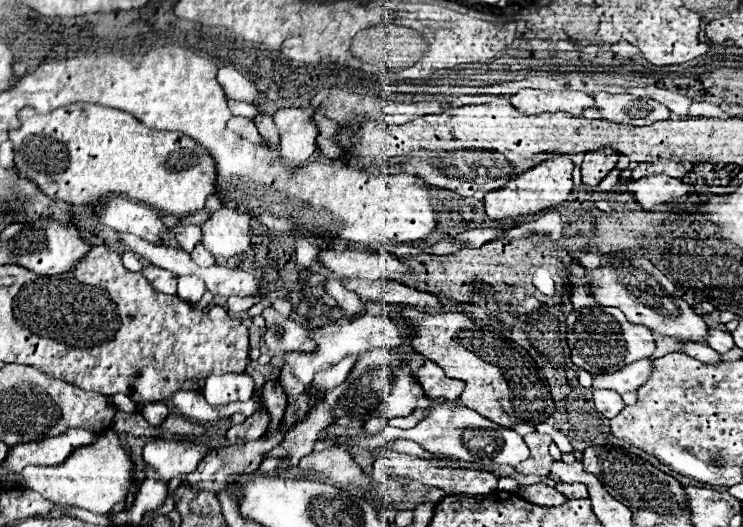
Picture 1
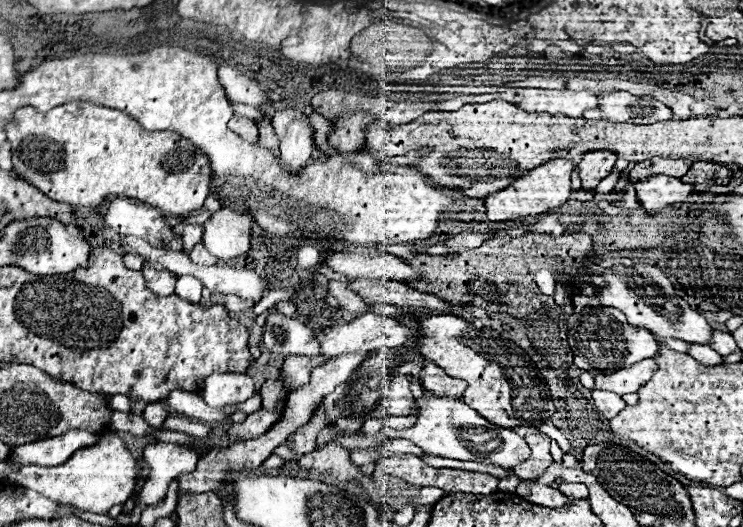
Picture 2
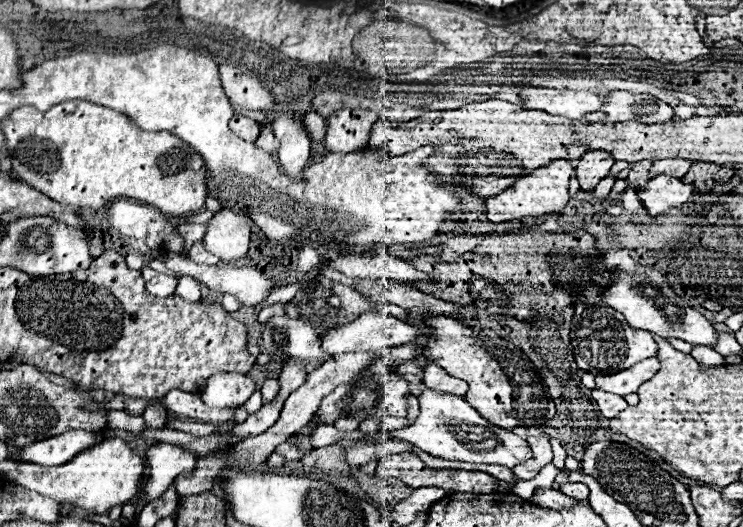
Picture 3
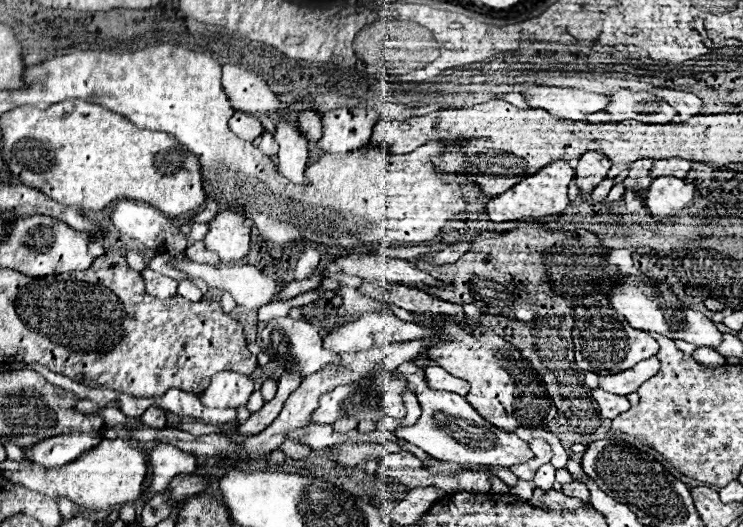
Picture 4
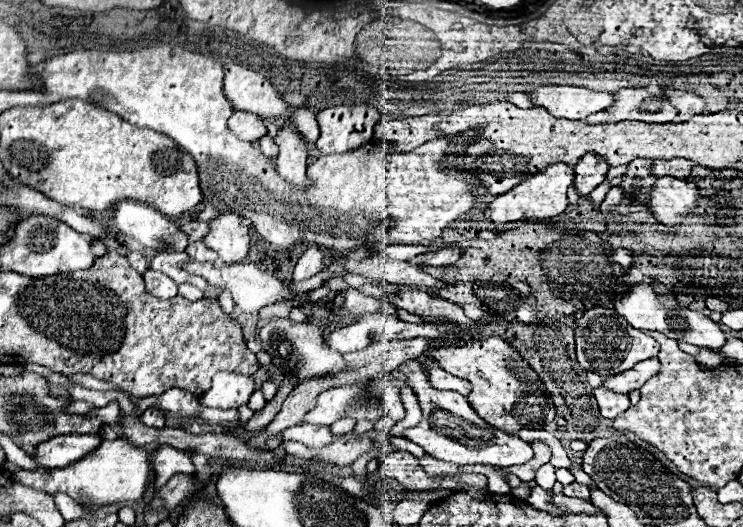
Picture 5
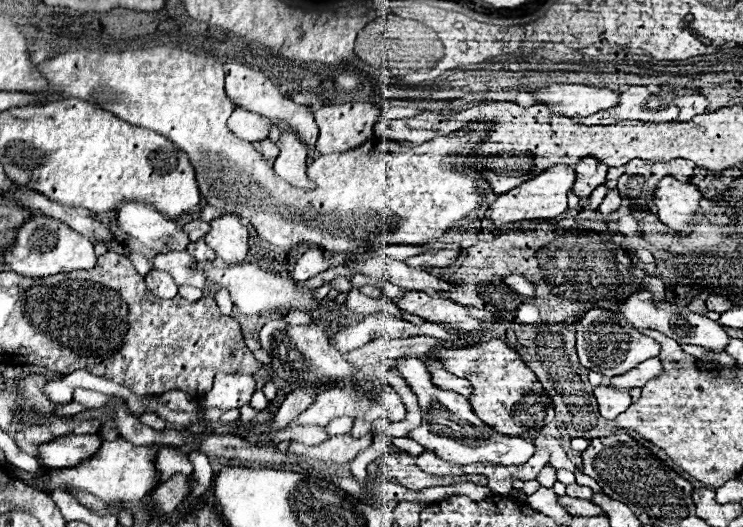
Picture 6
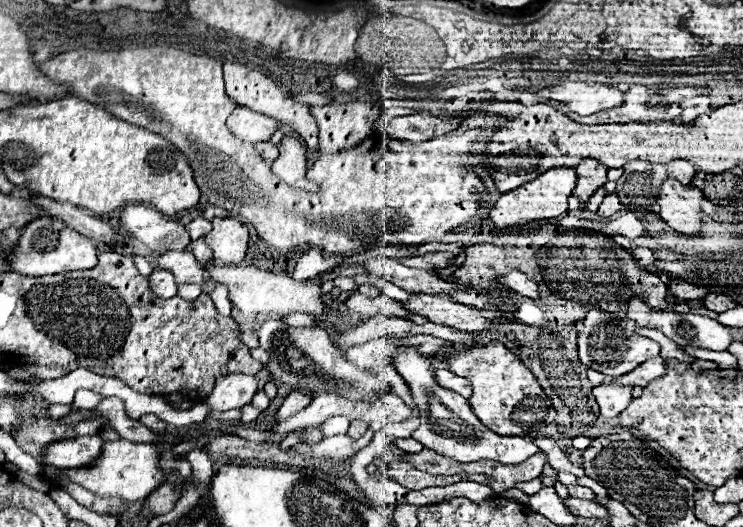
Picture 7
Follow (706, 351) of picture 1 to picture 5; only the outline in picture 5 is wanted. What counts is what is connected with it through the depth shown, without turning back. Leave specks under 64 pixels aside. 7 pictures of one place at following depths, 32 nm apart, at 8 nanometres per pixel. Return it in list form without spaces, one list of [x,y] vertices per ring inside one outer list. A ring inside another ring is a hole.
[[[702,348],[702,350],[696,354],[696,360],[698,360],[700,364],[704,364],[704,366],[720,366],[720,364],[724,364],[724,362],[722,362],[722,356],[720,356],[718,352],[710,350],[710,348]]]

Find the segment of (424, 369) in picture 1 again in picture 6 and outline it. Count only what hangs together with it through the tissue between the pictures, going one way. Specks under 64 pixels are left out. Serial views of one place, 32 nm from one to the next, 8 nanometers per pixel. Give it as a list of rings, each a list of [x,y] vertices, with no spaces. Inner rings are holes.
[[[434,368],[434,370],[430,370],[430,374],[432,374],[434,386],[438,386],[438,388],[446,388],[446,390],[458,392],[458,394],[462,394],[462,396],[466,396],[466,398],[468,398],[470,392],[472,392],[472,386],[470,386],[468,380],[458,378],[458,376],[446,372],[444,368]]]

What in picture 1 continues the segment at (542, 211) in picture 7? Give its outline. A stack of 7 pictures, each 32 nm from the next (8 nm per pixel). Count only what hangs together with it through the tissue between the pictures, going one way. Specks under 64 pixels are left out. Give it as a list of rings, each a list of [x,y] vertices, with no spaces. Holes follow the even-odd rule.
[[[552,156],[550,160],[544,160],[542,164],[536,164],[534,168],[528,168],[520,176],[506,182],[502,188],[488,192],[484,196],[484,208],[486,214],[492,220],[504,220],[504,218],[518,218],[524,214],[536,214],[546,208],[552,208],[560,202],[564,202],[572,190],[572,160],[568,156]]]

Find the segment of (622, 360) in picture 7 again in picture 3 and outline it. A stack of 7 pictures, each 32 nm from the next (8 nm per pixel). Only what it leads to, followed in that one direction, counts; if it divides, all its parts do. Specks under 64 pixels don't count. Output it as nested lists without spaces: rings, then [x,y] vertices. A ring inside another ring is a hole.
[[[588,306],[582,312],[576,312],[570,324],[570,344],[574,348],[576,364],[594,376],[620,372],[644,358],[656,356],[658,352],[658,344],[648,330],[628,326],[624,316],[608,306]]]

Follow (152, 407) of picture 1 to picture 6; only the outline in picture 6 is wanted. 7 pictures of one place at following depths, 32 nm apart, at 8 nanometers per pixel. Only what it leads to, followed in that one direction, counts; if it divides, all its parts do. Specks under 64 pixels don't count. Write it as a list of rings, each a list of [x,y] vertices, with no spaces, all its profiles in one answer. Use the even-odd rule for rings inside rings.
[[[146,412],[146,414],[142,414],[140,420],[142,420],[146,426],[154,428],[154,430],[162,430],[162,428],[166,428],[166,422],[164,422],[158,414],[154,414],[154,412]]]

